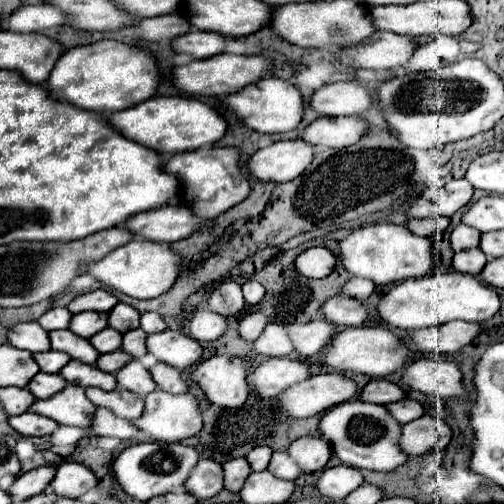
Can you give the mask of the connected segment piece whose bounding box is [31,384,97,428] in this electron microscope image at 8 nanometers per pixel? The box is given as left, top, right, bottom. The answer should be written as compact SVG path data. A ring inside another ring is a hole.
M67 384L61 392L47 400L37 400L31 406L31 412L57 420L57 424L87 428L95 414L95 406L87 400L85 390L73 384Z

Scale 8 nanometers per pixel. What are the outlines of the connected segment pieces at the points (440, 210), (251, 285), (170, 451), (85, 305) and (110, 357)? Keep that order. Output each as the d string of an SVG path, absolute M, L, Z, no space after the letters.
M465 178L451 180L443 188L427 188L417 200L405 210L409 218L431 218L431 216L453 216L473 196L473 186Z
M247 280L243 284L243 296L247 300L247 304L257 304L265 294L265 288L257 282L257 280Z
M147 442L147 444L131 444L127 446L111 464L111 470L115 474L115 480L123 488L125 494L133 496L135 500L147 502L155 496L163 496L169 492L179 492L199 460L197 452L191 446L183 446L179 442L175 444L159 444L159 442Z
M93 290L93 292L85 292L77 298L73 298L67 306L69 312L79 314L85 310L93 310L93 312L109 312L113 306L117 304L117 298L105 290Z
M117 350L113 354L101 354L99 362L95 362L101 370L109 372L109 374L115 374L123 364L127 364L131 360L131 356L127 356L123 350Z

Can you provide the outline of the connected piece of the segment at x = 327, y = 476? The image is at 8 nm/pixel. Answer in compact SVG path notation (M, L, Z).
M335 466L325 468L323 474L317 480L317 490L321 496L329 500L343 500L351 490L359 488L363 484L363 476L359 470L351 466Z

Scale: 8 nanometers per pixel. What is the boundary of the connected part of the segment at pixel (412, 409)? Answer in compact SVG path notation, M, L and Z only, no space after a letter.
M403 398L399 402L391 402L385 406L387 412L399 422L399 424L407 424L419 416L423 416L423 406L415 400L409 400L409 398Z

